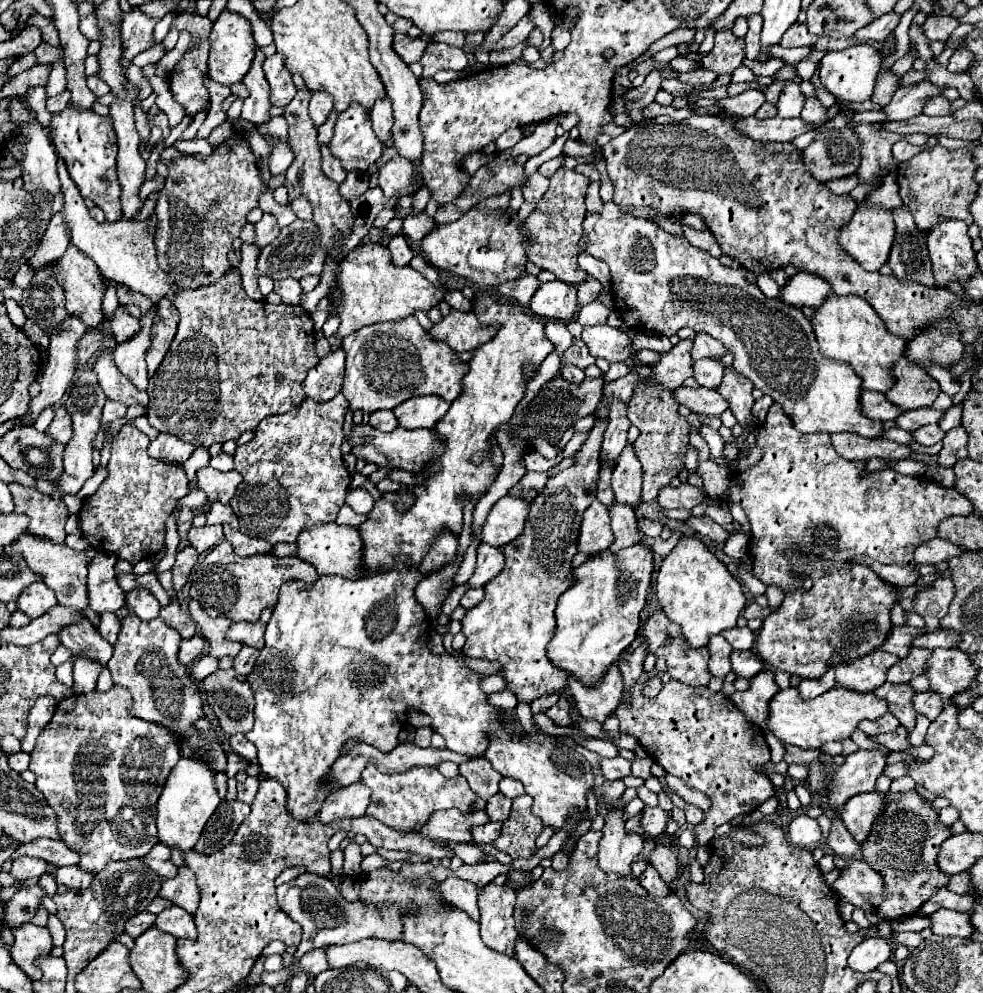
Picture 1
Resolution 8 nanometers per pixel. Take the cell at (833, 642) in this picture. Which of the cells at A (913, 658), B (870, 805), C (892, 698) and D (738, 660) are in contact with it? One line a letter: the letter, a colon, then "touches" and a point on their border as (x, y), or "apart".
A: apart
B: apart
C: apart
D: touches (760, 658)

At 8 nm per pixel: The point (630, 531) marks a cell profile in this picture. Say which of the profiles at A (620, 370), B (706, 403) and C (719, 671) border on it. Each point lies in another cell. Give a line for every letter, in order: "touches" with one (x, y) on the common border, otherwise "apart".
A: apart
B: apart
C: apart

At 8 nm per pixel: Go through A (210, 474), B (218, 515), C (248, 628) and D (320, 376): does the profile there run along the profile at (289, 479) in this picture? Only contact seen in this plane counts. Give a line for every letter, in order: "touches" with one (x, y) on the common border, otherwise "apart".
A: touches (238, 485)
B: touches (235, 515)
C: apart
D: touches (322, 402)

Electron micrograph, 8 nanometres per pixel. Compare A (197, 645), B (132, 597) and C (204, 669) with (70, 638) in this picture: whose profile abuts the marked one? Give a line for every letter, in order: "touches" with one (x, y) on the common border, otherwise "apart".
A: apart
B: apart
C: apart

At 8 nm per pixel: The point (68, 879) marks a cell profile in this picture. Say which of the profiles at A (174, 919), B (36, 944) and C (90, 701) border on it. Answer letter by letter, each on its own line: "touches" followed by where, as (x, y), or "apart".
A: apart
B: apart
C: touches (85, 870)

